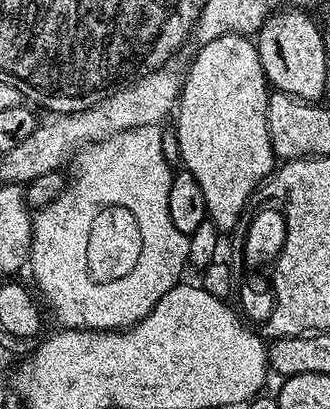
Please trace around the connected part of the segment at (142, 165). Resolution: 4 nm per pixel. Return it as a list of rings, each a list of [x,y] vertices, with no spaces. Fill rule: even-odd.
[[[160,126],[151,127],[133,127],[130,131],[121,131],[117,135],[110,135],[108,139],[100,140],[99,148],[101,151],[93,151],[97,149],[81,149],[76,152],[77,172],[74,173],[73,179],[66,186],[65,190],[57,199],[52,200],[45,207],[41,208],[33,215],[33,240],[31,241],[31,249],[29,250],[28,270],[33,270],[33,279],[37,282],[36,290],[41,290],[40,298],[49,302],[49,307],[53,310],[53,315],[58,319],[62,328],[78,327],[79,329],[87,329],[88,331],[124,331],[133,327],[139,321],[143,321],[143,317],[147,317],[147,313],[151,313],[151,309],[155,309],[155,305],[159,305],[159,301],[164,295],[182,282],[181,275],[187,268],[189,263],[189,236],[179,233],[179,229],[175,229],[175,225],[171,225],[171,213],[167,213],[167,193],[171,193],[171,181],[175,174],[174,168],[163,157],[163,145],[161,137],[163,131]]]

